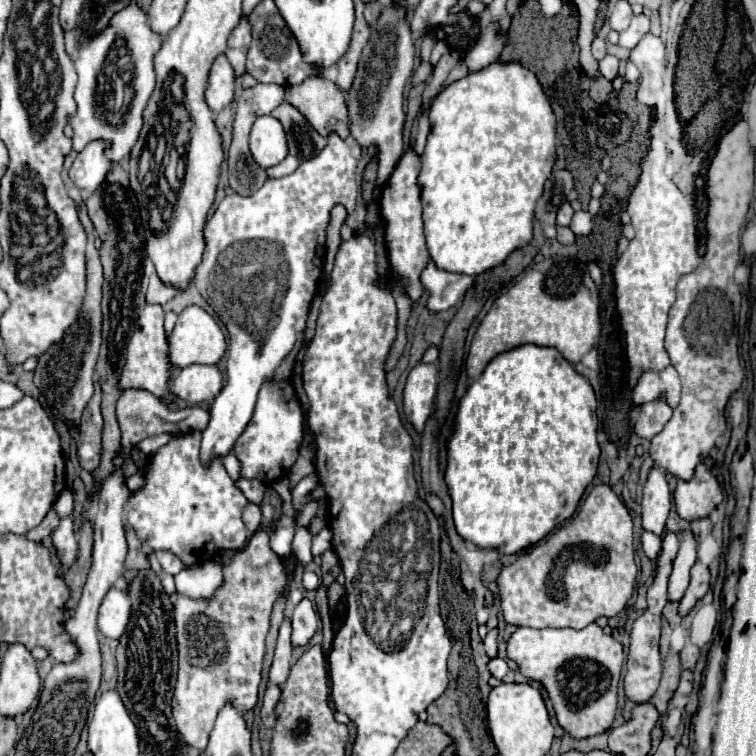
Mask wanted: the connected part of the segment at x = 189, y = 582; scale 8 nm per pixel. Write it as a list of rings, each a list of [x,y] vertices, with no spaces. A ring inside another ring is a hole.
[[[216,561],[190,565],[184,567],[174,579],[176,593],[188,595],[192,599],[210,599],[214,591],[222,585],[222,565]]]

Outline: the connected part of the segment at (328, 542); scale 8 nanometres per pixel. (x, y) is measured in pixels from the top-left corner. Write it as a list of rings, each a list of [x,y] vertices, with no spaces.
[[[324,527],[318,535],[312,537],[312,555],[322,555],[330,547],[332,547],[332,531]]]

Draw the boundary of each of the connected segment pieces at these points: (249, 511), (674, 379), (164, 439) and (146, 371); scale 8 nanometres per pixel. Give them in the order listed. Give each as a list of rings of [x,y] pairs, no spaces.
[[[250,503],[244,507],[244,513],[242,513],[242,521],[246,525],[248,531],[256,531],[260,527],[260,521],[262,521],[262,513],[260,513],[260,507]]]
[[[672,365],[662,371],[642,371],[638,383],[632,389],[634,405],[644,405],[644,403],[656,401],[660,397],[664,397],[664,401],[672,409],[680,401],[680,379]]]
[[[162,433],[162,435],[156,435],[156,437],[146,437],[144,441],[140,441],[140,451],[144,453],[144,455],[152,455],[152,453],[156,453],[162,445],[166,445],[170,441],[170,435],[166,435],[166,433]]]
[[[148,305],[144,307],[142,315],[136,321],[134,333],[126,345],[126,365],[124,373],[120,375],[120,389],[142,389],[158,397],[164,405],[170,403],[170,381],[172,377],[172,363],[168,359],[168,343],[164,333],[164,309],[162,305]]]

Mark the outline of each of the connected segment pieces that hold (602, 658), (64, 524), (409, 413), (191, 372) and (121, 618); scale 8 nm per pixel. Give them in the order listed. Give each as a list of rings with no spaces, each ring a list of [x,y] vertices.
[[[596,623],[584,629],[518,627],[506,643],[506,657],[516,661],[526,679],[542,683],[552,699],[558,725],[572,739],[600,735],[612,727],[624,653],[622,645],[612,635],[604,635]]]
[[[72,517],[60,519],[60,525],[52,533],[52,543],[54,543],[54,549],[56,549],[60,563],[66,567],[74,565],[74,561],[78,557],[78,541],[74,537]]]
[[[420,361],[410,371],[404,387],[404,413],[418,433],[424,431],[424,423],[432,413],[434,395],[436,395],[436,365]]]
[[[190,365],[178,371],[172,393],[188,403],[210,403],[222,389],[222,373],[216,365]]]
[[[118,585],[112,587],[102,605],[100,605],[100,615],[98,615],[98,629],[104,637],[110,639],[120,639],[130,617],[130,597],[120,589]]]

